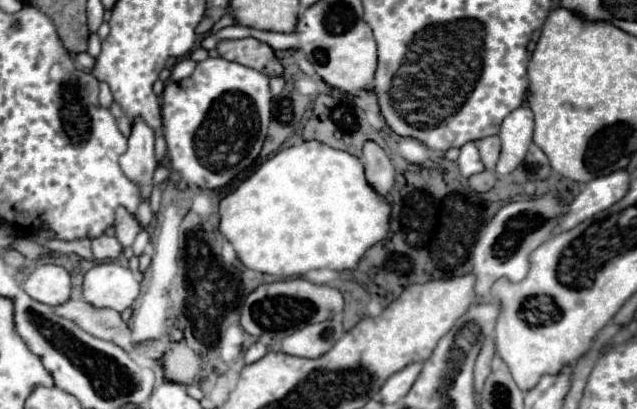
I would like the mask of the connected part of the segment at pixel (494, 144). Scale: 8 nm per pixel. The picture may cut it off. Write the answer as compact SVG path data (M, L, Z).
M499 137L479 139L479 141L477 141L477 149L479 149L479 155L481 155L481 161L483 161L485 169L493 171L495 165L497 165L497 159L499 159L499 151L501 151Z

